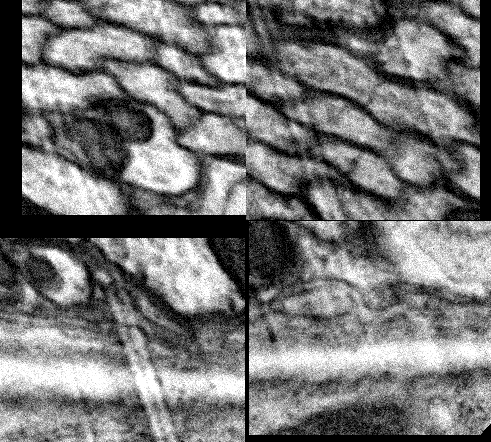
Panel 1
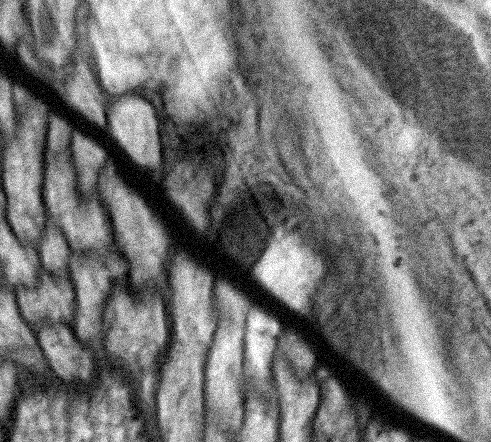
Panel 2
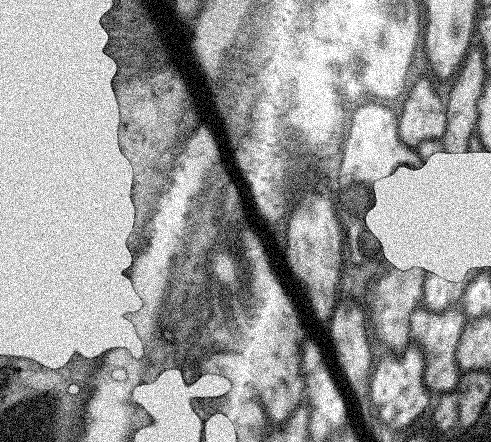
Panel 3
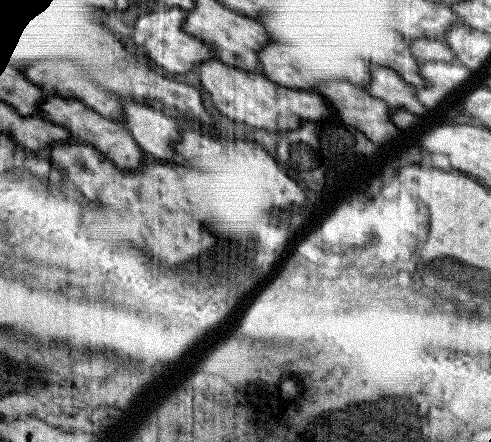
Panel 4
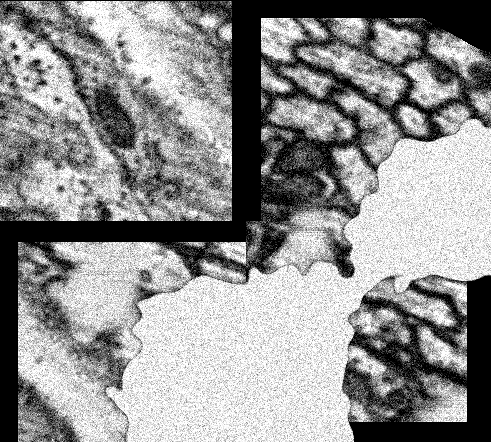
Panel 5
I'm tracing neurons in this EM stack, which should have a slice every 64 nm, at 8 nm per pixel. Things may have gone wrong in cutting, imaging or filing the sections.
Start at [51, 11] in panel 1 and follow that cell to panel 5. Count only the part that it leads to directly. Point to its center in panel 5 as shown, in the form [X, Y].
[416, 124]

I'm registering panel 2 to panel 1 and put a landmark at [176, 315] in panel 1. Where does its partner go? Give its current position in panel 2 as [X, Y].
[330, 269]

